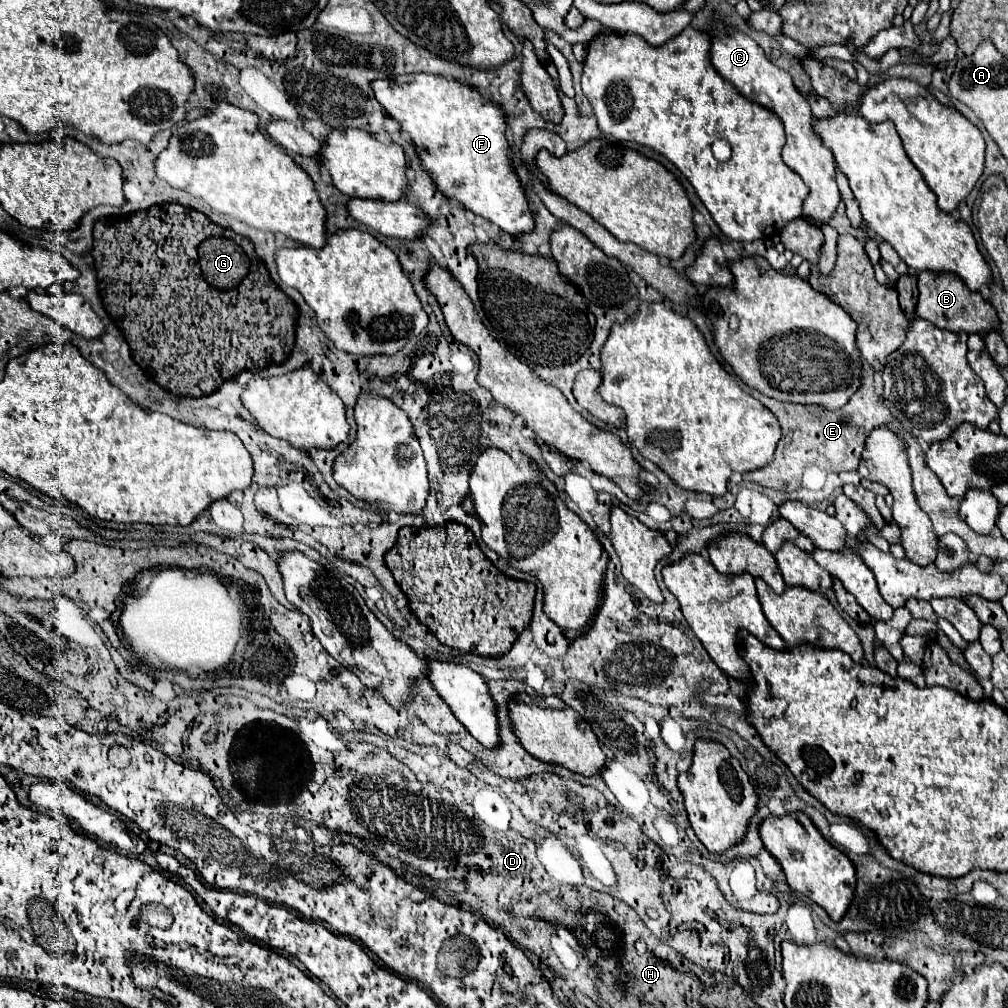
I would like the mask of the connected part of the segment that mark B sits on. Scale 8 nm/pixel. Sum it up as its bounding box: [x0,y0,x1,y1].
[915,271,999,335]

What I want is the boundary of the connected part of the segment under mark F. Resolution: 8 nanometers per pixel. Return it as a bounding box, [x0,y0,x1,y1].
[371,73,535,235]

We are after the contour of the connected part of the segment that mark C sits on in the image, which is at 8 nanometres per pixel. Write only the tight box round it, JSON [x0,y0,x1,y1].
[711,21,841,223]

